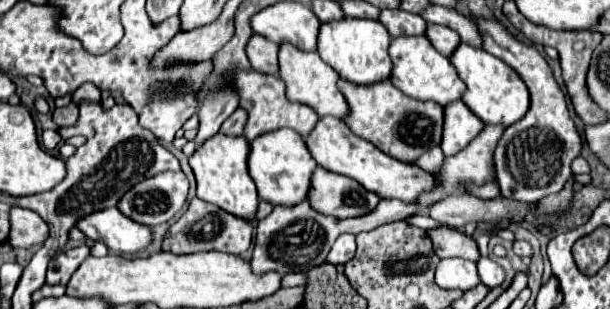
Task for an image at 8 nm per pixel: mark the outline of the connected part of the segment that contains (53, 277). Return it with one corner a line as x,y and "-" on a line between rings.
78,246
70,250
62,250
56,254
48,266
46,282
48,284
66,284
72,276
72,272
90,256
90,246

